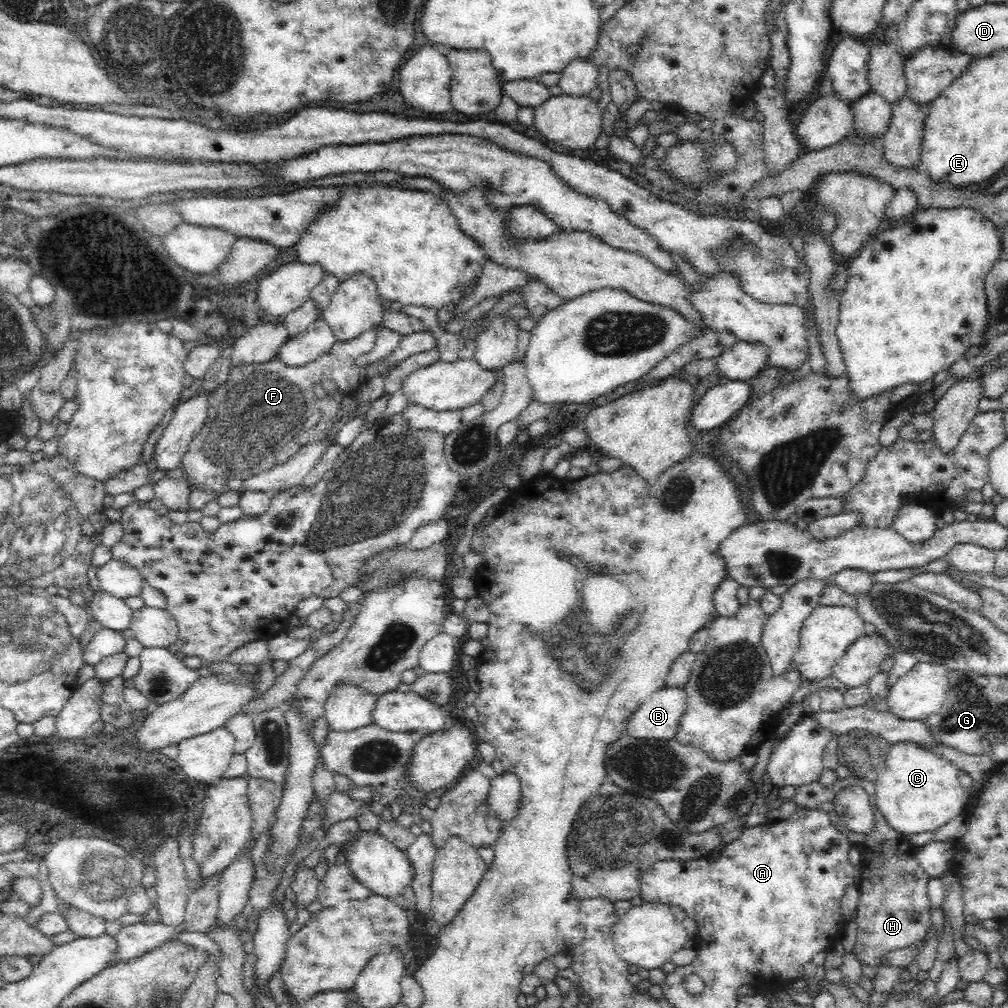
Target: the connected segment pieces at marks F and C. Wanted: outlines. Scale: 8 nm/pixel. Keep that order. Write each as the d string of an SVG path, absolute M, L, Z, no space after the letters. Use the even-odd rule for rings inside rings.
M374 329L362 332L355 340L336 342L328 352L301 367L286 366L280 358L232 365L228 380L210 394L204 428L192 439L180 462L187 482L221 495L227 491L224 482L228 478L243 481L272 468L281 448L298 437L302 424L318 410L314 385L330 379L341 391L356 390L362 369L355 360L373 349L377 335Z
M896 742L890 746L886 754L885 769L875 780L874 804L881 812L884 820L895 830L905 835L934 831L940 826L959 817L967 811L968 793L960 783L959 769L948 759L933 753L924 746L912 742Z

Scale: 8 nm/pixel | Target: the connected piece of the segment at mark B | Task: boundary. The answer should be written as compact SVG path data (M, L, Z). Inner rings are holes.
M665 686L638 704L628 720L625 735L637 739L674 739L686 707L685 690Z

